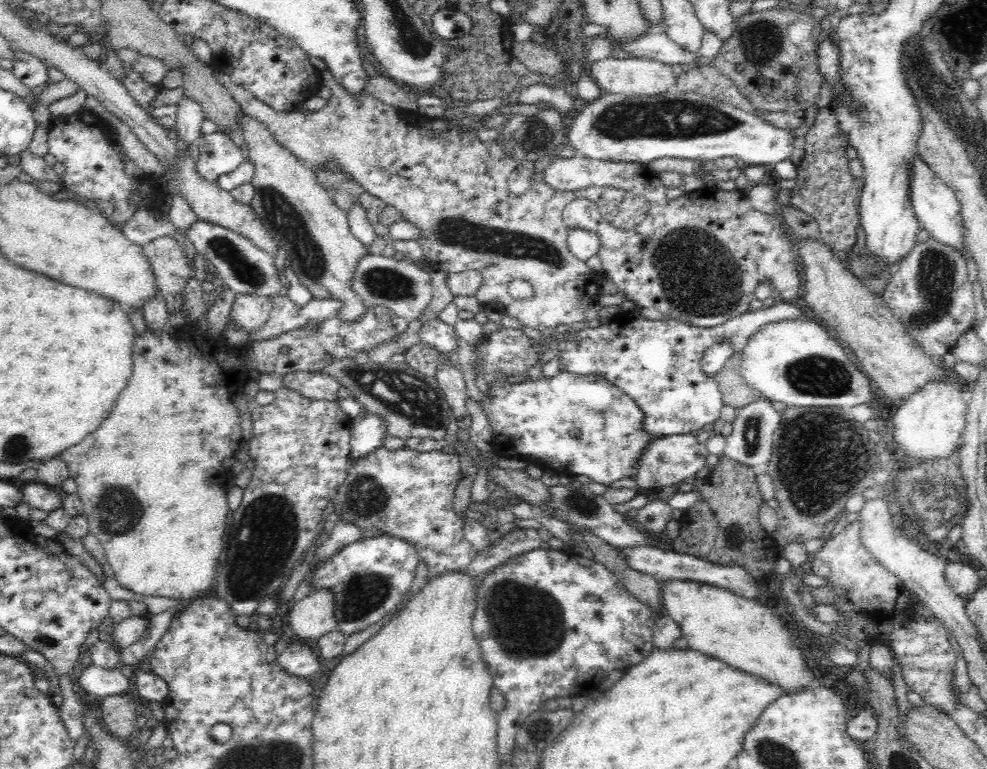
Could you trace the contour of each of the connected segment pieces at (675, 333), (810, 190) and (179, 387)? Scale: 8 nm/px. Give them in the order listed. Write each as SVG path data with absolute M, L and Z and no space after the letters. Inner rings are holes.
M782 302L770 307L764 307L755 312L746 311L740 316L734 316L726 320L724 324L712 328L700 328L686 324L676 319L651 320L643 315L636 318L635 325L632 322L623 321L621 317L598 327L586 327L579 331L572 331L571 338L559 342L560 371L566 371L577 375L600 375L620 388L628 397L637 402L642 410L644 421L643 430L649 435L666 437L673 435L689 434L692 431L700 431L706 424L712 425L720 419L723 407L723 399L716 379L706 375L701 369L701 360L705 350L714 343L730 343L734 352L741 354L750 336L763 324L780 322L786 319L802 319L808 316L802 312L799 302Z
M830 107L821 108L805 136L802 144L803 159L797 166L796 185L791 190L791 205L802 210L802 213L814 217L819 228L819 238L834 252L850 253L856 244L856 226L859 223L859 203L864 186L864 176L856 178L850 173L848 157L846 157L846 135L838 127L838 117Z
M190 323L174 329L173 333L171 328L159 333L154 333L152 329L147 328L134 339L132 360L134 360L132 376L128 380L128 386L120 392L114 412L90 436L86 436L86 440L76 444L74 448L68 448L58 458L68 466L71 477L77 482L77 493L83 502L83 514L90 523L89 533L98 538L103 546L106 560L112 567L119 584L136 594L186 600L208 590L218 570L219 558L222 554L220 544L224 544L222 536L226 532L226 518L230 512L226 504L226 490L222 486L224 482L231 482L232 476L228 469L224 470L222 460L233 458L240 441L243 440L240 414L234 408L233 400L247 383L251 370L246 370L246 354L240 352L238 345L228 345L222 333L216 335L216 333L210 333L208 329L206 332L201 332L196 324Z

